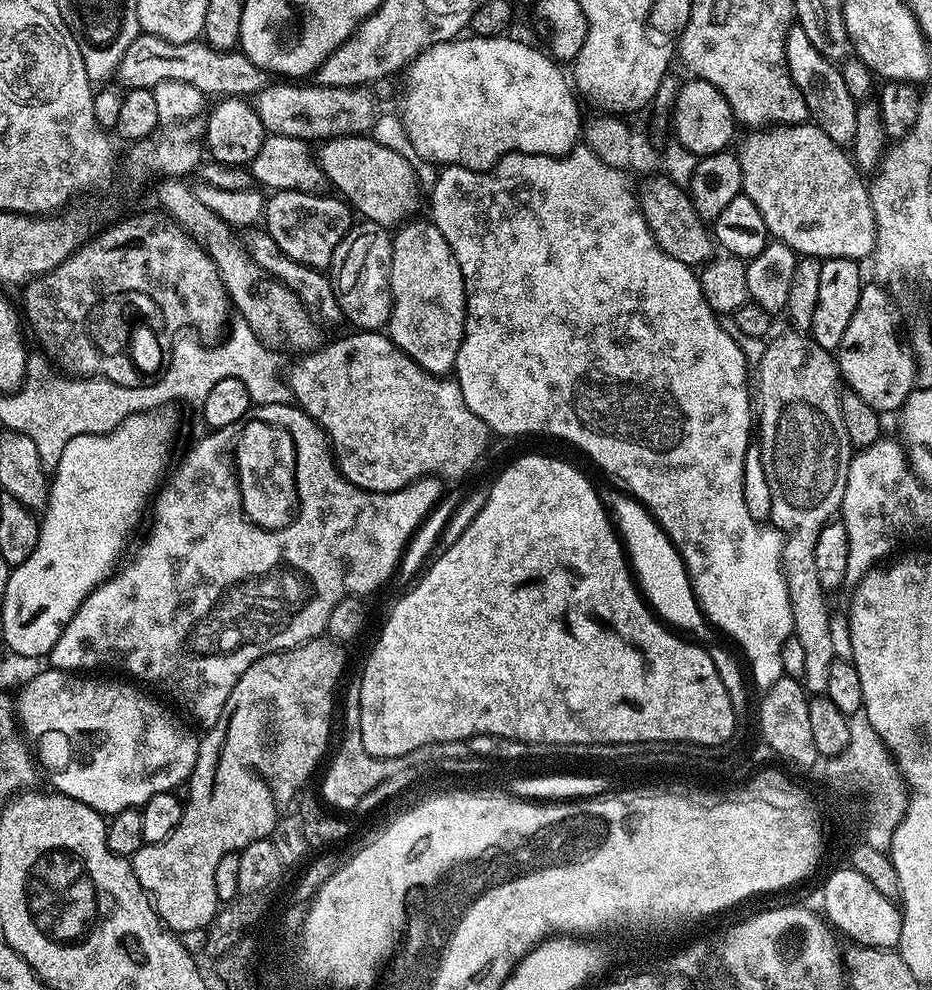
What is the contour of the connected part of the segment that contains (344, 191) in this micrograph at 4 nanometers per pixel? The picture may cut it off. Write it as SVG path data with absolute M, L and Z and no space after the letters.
M368 134L337 136L321 148L324 149L321 152L319 150L318 161L324 169L327 181L336 186L335 191L359 215L360 212L364 215L361 217L365 221L381 224L383 228L392 230L417 215L415 212L420 208L422 189L406 158L394 154L394 150L386 150L386 146L382 146Z

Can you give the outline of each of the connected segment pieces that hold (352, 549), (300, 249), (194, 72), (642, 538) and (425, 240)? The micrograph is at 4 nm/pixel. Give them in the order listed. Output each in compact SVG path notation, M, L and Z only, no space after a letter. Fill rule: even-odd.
M289 402L287 404L253 406L249 408L247 414L244 415L244 417L242 417L242 419L238 422L234 422L230 426L222 426L221 428L209 431L207 434L209 436L202 437L201 440L198 441L197 444L189 450L188 457L186 457L185 460L177 466L176 473L174 473L174 468L171 476L167 479L167 482L159 491L158 497L155 499L154 502L154 512L156 508L156 521L153 522L152 533L150 533L149 536L145 538L144 545L142 545L140 548L140 553L138 553L137 556L134 557L128 565L126 565L127 563L125 563L123 567L119 569L119 571L109 576L103 584L98 585L97 588L95 588L93 592L89 594L87 598L85 598L85 600L82 602L82 606L78 606L78 610L74 614L74 618L70 618L70 622L62 630L62 634L58 638L58 642L54 642L54 646L52 647L52 649L50 649L50 651L48 651L46 657L47 663L51 665L51 667L61 670L88 670L84 668L100 668L103 666L103 664L105 664L105 666L108 668L121 668L122 671L129 672L129 674L132 676L137 676L137 678L132 677L135 678L137 681L145 680L145 682L149 684L149 686L147 685L149 689L157 688L157 690L152 690L155 690L157 693L165 692L165 694L168 695L169 698L172 699L173 702L176 703L177 706L185 712L185 714L183 713L185 717L193 716L193 718L201 724L201 729L204 730L213 728L214 725L218 722L218 718L222 714L222 706L226 706L226 698L230 698L230 690L234 690L234 686L238 682L238 678L242 678L242 674L246 674L246 670L250 670L250 666L253 664L253 662L255 662L258 658L262 658L263 656L269 656L269 654L272 652L283 652L285 648L296 648L299 646L299 644L304 644L308 640L314 640L323 637L328 627L330 612L341 599L349 595L349 593L363 594L362 592L372 592L375 590L375 588L382 587L383 584L391 578L392 572L394 576L394 573L397 571L400 562L400 557L404 555L404 549L407 548L409 540L411 540L414 533L416 533L416 529L419 528L421 524L423 524L424 519L428 517L428 513L431 512L432 509L435 508L442 499L442 493L440 493L441 481L434 476L424 476L422 479L416 480L412 484L407 484L405 488L400 488L396 492L368 492L365 488L354 486L354 482L350 482L345 478L343 474L340 473L340 466L336 462L335 455L330 447L330 441L328 437L324 435L323 428L321 428L315 420L312 420L310 417L308 417L306 413L304 413L303 410L300 409L299 406L292 402ZM256 414L258 414L258 416L264 416L264 418L266 418L266 422L268 422L268 420L278 420L278 422L282 422L282 424L284 424L284 428L292 428L292 430L294 430L294 436L296 436L296 440L306 440L306 470L302 470L302 480L304 480L304 476L306 476L306 482L302 482L302 494L300 494L300 500L302 500L302 510L294 510L294 514L290 516L290 520L288 520L286 524L280 524L280 526L264 526L264 524L248 524L248 522L246 522L246 518L244 518L244 510L240 508L240 496L238 496L238 492L236 492L234 476L232 476L230 448L234 446L234 442L236 442L236 436L240 434L240 430L242 430L244 426L250 426L250 424L248 424L250 420L256 420Z
M273 191L267 197L262 217L262 224L268 227L265 228L266 235L274 238L276 245L291 260L321 270L327 269L334 254L341 251L348 229L354 223L353 209L343 199L326 195L314 192Z
M140 34L118 62L114 80L124 90L152 89L154 85L167 80L178 80L198 86L198 90L202 90L208 98L246 98L269 83L270 76L257 64L250 62L250 58L240 50L219 52L205 44L203 39L175 44L157 36Z
M612 488L601 489L601 500L606 506L610 506L615 527L619 532L631 569L637 578L637 585L645 601L655 615L667 625L685 633L696 633L699 643L710 643L708 641L712 638L713 629L706 621L696 600L692 584L688 580L684 560L677 551L676 545L672 543L660 528L660 524L653 519L651 512L640 501L621 489Z
M427 219L419 220L405 223L392 238L392 313L386 334L427 372L448 374L455 369L458 346L464 337L464 279L442 230Z

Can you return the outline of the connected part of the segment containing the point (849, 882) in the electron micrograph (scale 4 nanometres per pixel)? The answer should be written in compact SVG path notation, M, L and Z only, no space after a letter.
M844 866L829 874L824 884L822 912L827 923L841 937L849 936L853 945L895 949L900 943L904 918L897 901L886 898L886 894L882 894L882 890L878 890L870 878L862 878L862 874L858 874L858 870L851 866Z

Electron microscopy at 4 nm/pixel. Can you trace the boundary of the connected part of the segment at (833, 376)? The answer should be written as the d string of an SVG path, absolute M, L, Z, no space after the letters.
M791 330L784 332L764 353L760 356L760 373L754 376L754 392L760 395L760 404L758 400L758 436L760 432L760 441L758 447L760 457L762 458L762 470L766 474L766 482L770 486L770 502L772 503L772 515L770 517L771 527L775 528L781 536L784 537L782 546L782 566L784 567L784 577L786 578L786 590L790 594L790 610L792 611L792 630L802 642L804 651L804 661L806 670L802 677L802 683L809 693L826 693L826 682L830 678L830 666L833 660L837 659L836 640L832 637L832 616L828 613L828 600L822 582L818 582L818 566L814 566L814 546L818 546L818 534L828 523L839 513L842 506L842 498L846 494L846 478L850 470L850 462L854 455L854 449L850 438L846 434L846 422L842 422L842 406L840 405L840 393L842 391L842 381L840 378L840 369L836 367L835 355L829 349L818 346L818 342L813 340L811 335L805 334L800 330Z

